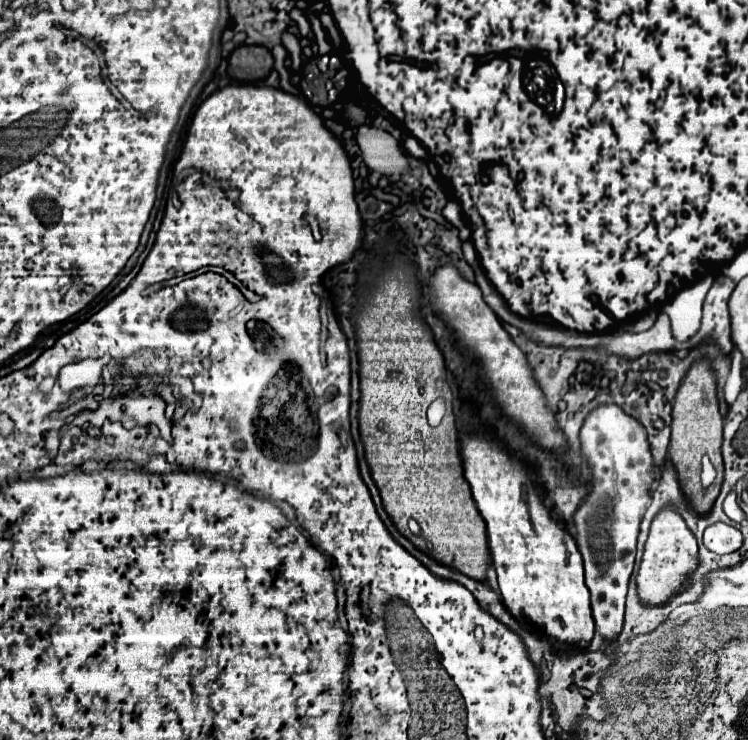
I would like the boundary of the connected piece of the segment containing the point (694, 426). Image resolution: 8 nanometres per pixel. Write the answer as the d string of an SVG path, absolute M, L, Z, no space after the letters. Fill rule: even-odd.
M708 357L698 359L692 363L688 369L686 377L682 379L682 385L674 397L672 403L672 437L670 437L670 449L668 455L672 457L672 463L676 465L680 483L684 485L686 497L692 503L692 507L698 513L706 513L708 507L712 507L714 499L720 493L722 485L722 455L720 455L720 445L722 445L722 415L720 415L720 405L718 405L718 393L716 393L716 373L712 369L712 361ZM708 453L714 469L716 469L716 479L710 487L704 487L700 483L700 473L702 473L702 457Z

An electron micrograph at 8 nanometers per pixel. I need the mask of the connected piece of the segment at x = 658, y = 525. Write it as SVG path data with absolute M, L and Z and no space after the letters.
M668 503L666 507L660 509L660 513L654 517L654 521L650 525L642 565L640 565L640 571L636 577L640 601L650 603L650 605L666 603L674 593L678 593L682 589L682 581L696 569L696 565L698 565L696 537L688 529L688 525L682 519L682 515L678 513L678 509L672 503Z

